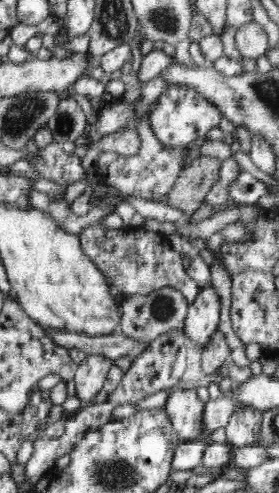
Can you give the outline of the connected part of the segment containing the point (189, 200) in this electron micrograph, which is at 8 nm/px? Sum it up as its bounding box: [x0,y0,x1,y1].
[167,156,222,216]

